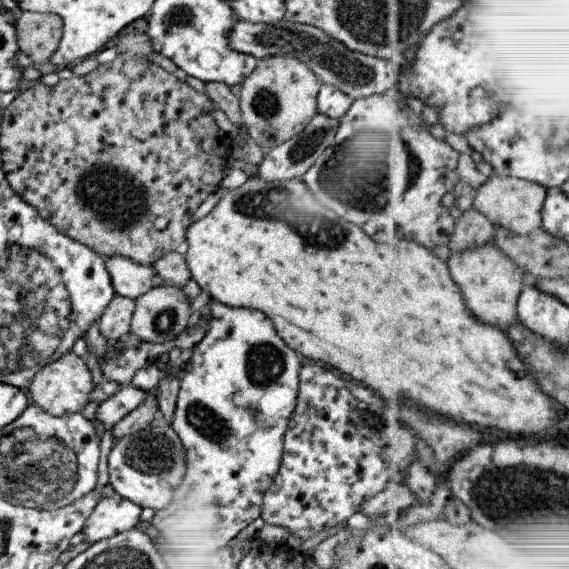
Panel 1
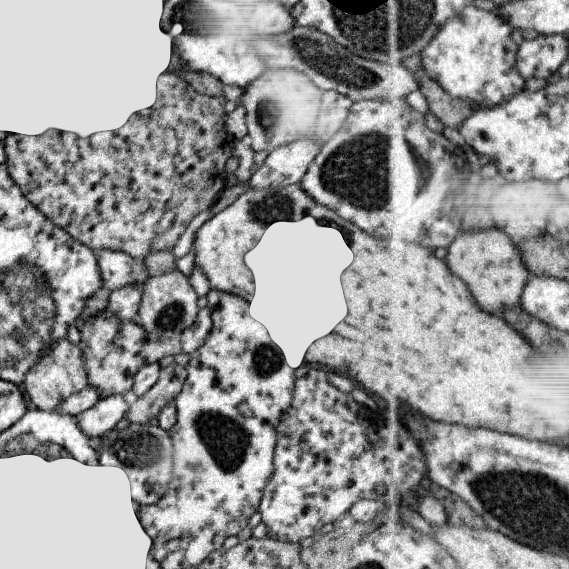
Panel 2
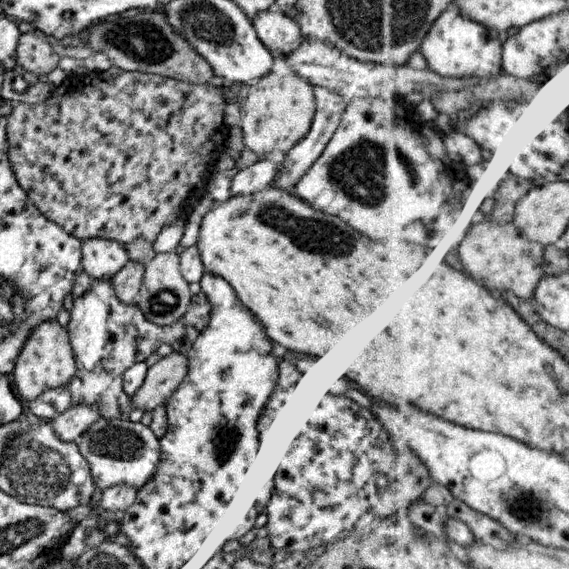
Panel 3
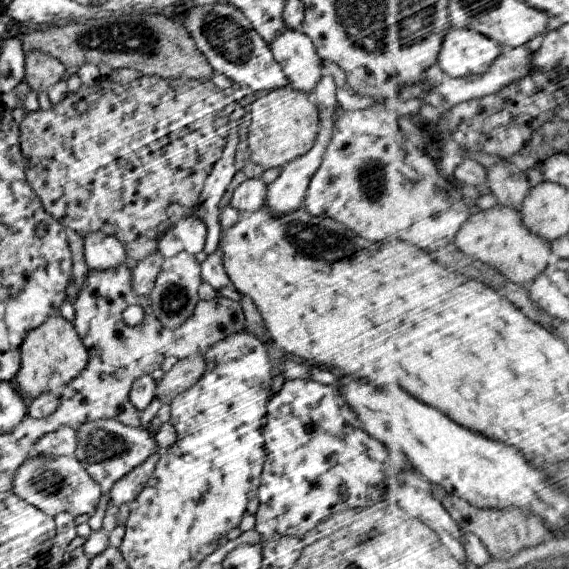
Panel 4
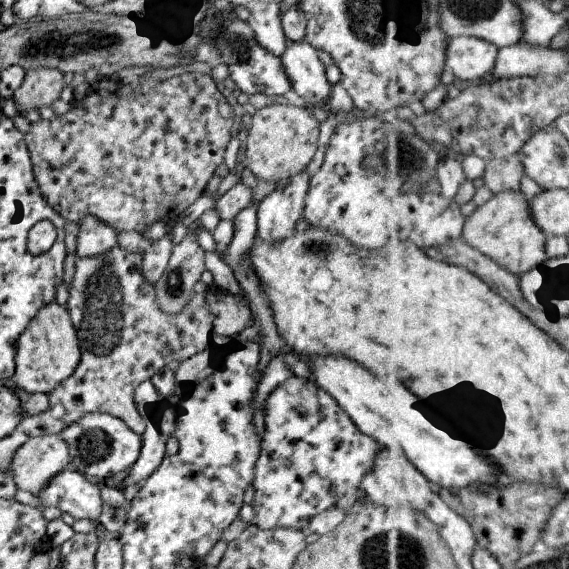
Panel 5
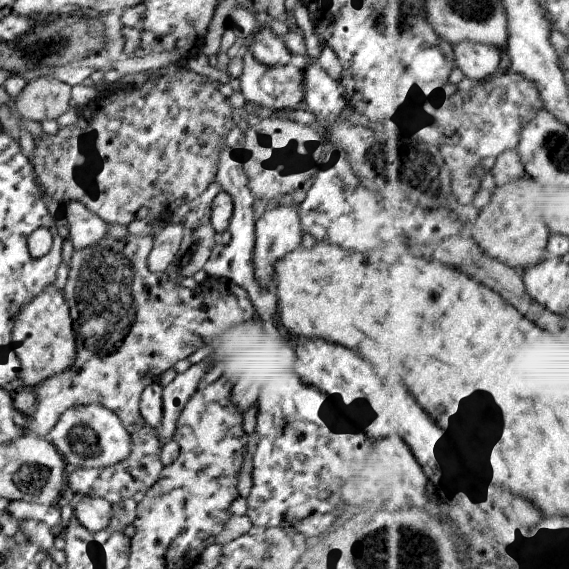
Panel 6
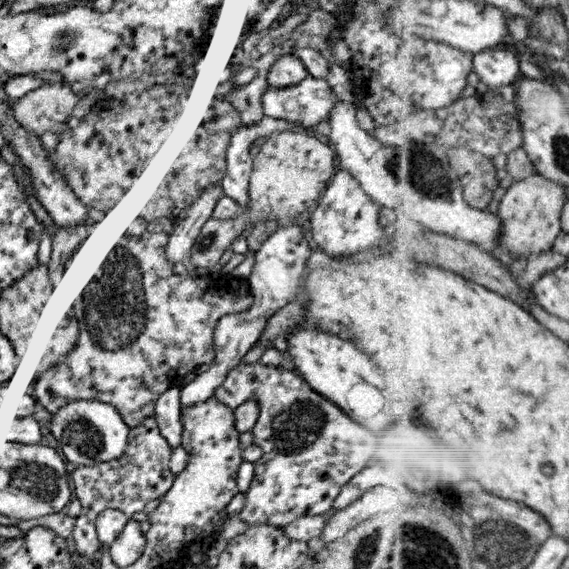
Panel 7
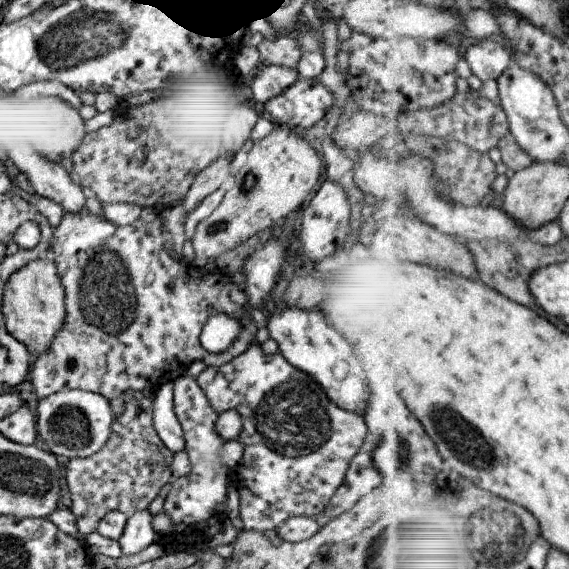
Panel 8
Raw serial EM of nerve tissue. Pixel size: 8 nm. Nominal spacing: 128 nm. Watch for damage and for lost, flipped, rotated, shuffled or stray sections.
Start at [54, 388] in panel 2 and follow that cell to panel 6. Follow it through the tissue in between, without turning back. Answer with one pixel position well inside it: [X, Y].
[43, 337]

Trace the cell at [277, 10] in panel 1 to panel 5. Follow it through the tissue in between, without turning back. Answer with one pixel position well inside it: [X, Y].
[307, 76]

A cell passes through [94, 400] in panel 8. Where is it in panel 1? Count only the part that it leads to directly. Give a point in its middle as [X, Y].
[145, 468]

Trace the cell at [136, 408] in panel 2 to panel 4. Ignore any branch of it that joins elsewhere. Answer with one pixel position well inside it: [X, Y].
[186, 372]

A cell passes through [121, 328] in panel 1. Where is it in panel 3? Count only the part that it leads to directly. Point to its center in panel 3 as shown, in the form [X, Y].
[127, 282]

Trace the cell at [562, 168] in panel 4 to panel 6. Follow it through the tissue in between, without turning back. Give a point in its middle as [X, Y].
[551, 152]

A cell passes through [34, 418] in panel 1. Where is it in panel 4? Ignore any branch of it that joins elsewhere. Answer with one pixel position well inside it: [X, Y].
[55, 485]

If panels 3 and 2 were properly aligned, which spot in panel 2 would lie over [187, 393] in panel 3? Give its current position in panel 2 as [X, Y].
[194, 399]

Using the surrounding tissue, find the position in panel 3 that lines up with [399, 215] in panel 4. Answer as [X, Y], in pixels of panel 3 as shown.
[397, 213]

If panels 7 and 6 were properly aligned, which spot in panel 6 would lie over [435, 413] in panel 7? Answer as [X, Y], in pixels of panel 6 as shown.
[423, 406]

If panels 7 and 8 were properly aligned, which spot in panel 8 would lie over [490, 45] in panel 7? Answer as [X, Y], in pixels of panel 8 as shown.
[476, 37]

